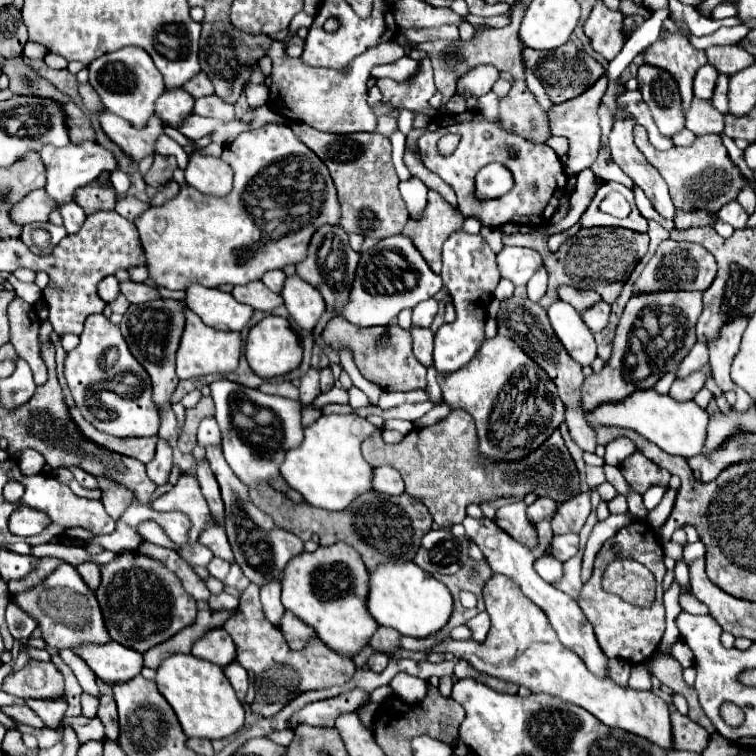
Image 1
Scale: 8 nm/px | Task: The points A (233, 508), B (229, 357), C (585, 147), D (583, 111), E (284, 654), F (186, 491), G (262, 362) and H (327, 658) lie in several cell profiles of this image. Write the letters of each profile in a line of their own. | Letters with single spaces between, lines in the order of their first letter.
A
B
C D
E H
F
G

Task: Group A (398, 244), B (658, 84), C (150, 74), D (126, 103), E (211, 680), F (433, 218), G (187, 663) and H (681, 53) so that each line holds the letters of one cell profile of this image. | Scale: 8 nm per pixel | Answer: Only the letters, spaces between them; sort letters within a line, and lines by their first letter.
A
B
C D
E G
F
H

